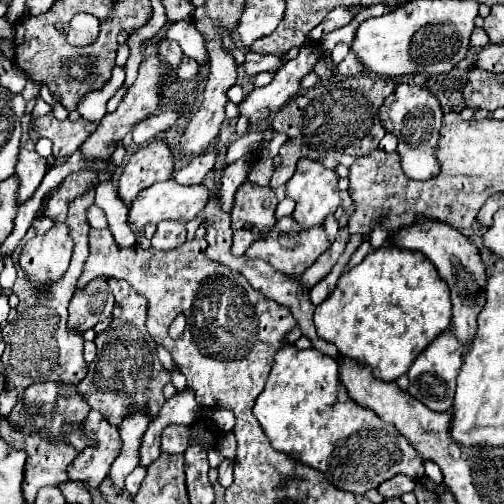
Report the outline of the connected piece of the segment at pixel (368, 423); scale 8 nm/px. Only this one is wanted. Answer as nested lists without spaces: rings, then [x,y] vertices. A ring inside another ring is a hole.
[[[289,344],[275,354],[273,370],[267,378],[263,392],[255,400],[253,414],[257,416],[273,448],[289,454],[301,464],[323,472],[327,480],[339,490],[361,496],[369,488],[377,488],[381,482],[393,476],[403,474],[413,480],[419,480],[419,476],[425,474],[423,460],[413,450],[413,446],[391,424],[383,424],[371,410],[355,404],[337,378],[337,362],[331,356],[317,352],[315,348],[297,350],[293,344]]]

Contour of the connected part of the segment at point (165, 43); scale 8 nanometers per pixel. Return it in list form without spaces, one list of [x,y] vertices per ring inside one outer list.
[[[165,38],[165,40],[161,40],[159,44],[157,44],[157,48],[159,48],[159,56],[167,62],[167,64],[171,64],[171,68],[173,68],[173,72],[175,72],[175,68],[177,68],[177,64],[179,64],[179,60],[181,60],[181,48],[179,48],[179,44],[175,42],[175,40],[169,40],[169,38]]]

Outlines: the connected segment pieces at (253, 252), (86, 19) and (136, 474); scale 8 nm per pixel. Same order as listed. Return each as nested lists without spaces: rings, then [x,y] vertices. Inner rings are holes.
[[[281,218],[273,226],[273,232],[269,232],[265,238],[257,240],[255,244],[251,244],[243,256],[247,256],[247,258],[261,258],[261,260],[269,262],[271,266],[275,266],[283,274],[299,272],[299,276],[301,276],[303,270],[309,268],[329,246],[331,244],[329,244],[329,240],[325,236],[323,226],[305,230],[305,228],[299,228],[299,224],[295,224],[293,218]]]
[[[77,14],[69,22],[67,28],[67,42],[73,46],[87,46],[99,34],[99,20],[91,14]]]
[[[137,466],[137,468],[127,476],[127,480],[125,480],[125,490],[127,490],[131,496],[135,496],[135,492],[139,490],[145,474],[147,474],[147,470],[145,470],[143,466]]]

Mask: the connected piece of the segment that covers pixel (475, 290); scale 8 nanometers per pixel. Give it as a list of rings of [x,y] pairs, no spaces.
[[[417,220],[411,226],[403,226],[399,232],[391,236],[393,246],[403,250],[423,252],[439,270],[441,278],[451,288],[451,304],[453,304],[453,326],[455,336],[459,336],[461,344],[471,344],[477,332],[477,316],[485,304],[485,266],[479,258],[477,246],[463,236],[457,228],[449,224],[439,224],[439,220]]]

